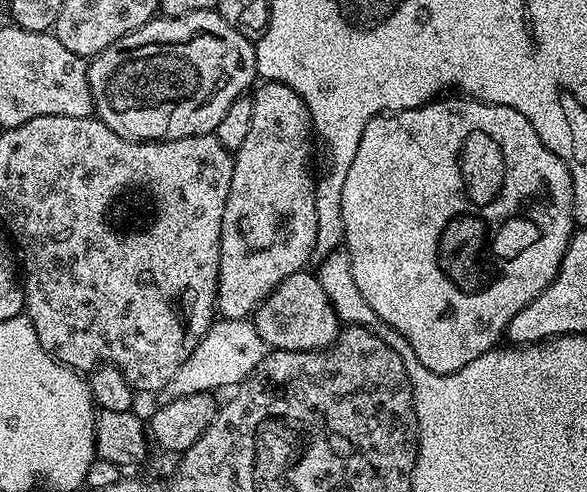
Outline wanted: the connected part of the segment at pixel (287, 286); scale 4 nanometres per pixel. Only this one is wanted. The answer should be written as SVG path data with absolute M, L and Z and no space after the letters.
M308 270L290 274L278 287L260 302L254 313L256 333L264 339L269 349L285 352L318 352L329 348L342 331L342 321L326 296L319 278Z

